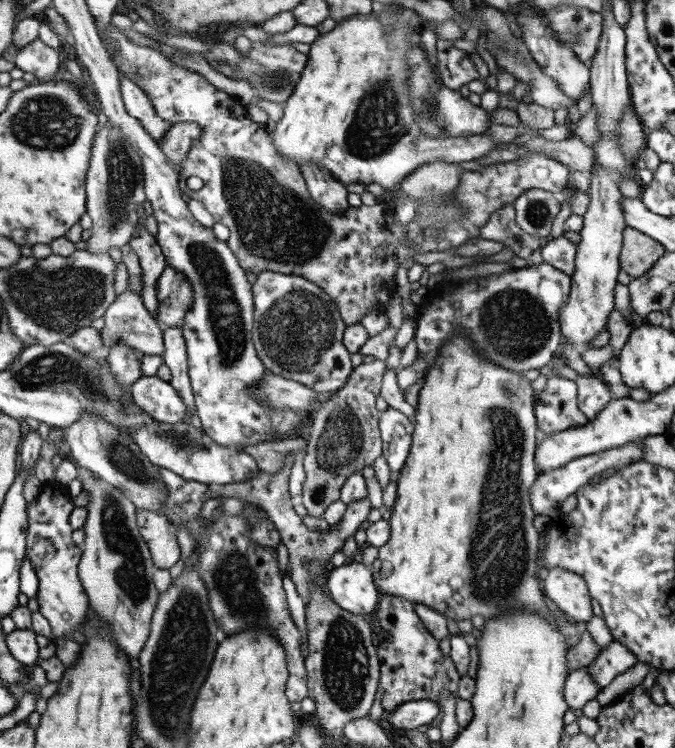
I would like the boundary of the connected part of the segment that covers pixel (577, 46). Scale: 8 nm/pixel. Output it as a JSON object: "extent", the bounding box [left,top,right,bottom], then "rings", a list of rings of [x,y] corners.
{"extent":[550,8,604,65],"rings":[[[564,8],[560,12],[550,11],[557,39],[569,43],[580,61],[590,65],[598,52],[604,18],[598,12],[588,8]]]}

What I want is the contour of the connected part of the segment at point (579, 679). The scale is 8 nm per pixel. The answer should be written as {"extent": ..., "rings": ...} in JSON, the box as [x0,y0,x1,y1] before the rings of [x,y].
{"extent":[565,667,599,713],"rings":[[[580,667],[569,673],[565,682],[565,699],[571,710],[578,713],[586,702],[596,699],[599,693],[599,686],[589,673],[588,667]]]}

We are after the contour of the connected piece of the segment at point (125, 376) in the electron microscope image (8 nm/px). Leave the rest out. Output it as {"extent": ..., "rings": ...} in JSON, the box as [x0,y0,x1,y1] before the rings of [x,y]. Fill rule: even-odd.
{"extent":[110,344,145,389],"rings":[[[118,344],[112,348],[110,362],[114,378],[125,389],[133,388],[134,384],[145,377],[142,371],[142,362],[136,349],[124,344]]]}

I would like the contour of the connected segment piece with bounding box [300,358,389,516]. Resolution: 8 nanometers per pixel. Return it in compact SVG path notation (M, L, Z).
M380 358L370 364L362 364L354 370L348 386L328 395L324 406L320 406L320 410L314 412L308 437L309 449L303 462L307 472L307 482L300 499L311 516L325 516L330 505L342 498L348 480L354 477L354 474L374 465L384 455L384 439L381 431L383 412L378 410L378 398L383 394L384 376L388 370L387 362Z

